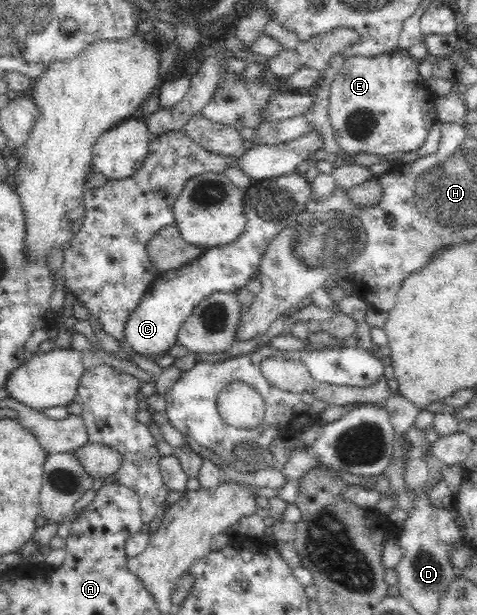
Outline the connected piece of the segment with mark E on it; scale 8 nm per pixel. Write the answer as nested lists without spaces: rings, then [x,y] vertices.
[[[405,51],[387,52],[373,57],[360,55],[346,57],[342,68],[330,84],[329,119],[335,142],[345,154],[353,157],[359,153],[382,158],[385,155],[404,154],[421,147],[437,120],[436,95],[429,91],[418,74],[418,61]]]

